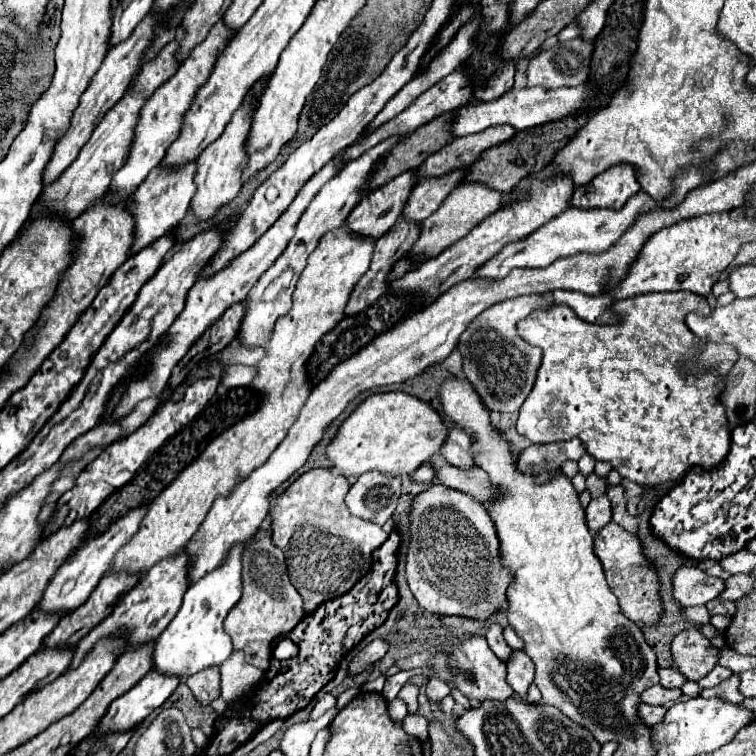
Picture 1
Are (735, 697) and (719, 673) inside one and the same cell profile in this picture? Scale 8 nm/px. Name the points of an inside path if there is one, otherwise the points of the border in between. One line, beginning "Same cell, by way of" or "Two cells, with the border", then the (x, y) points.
Two cells, with the border (702, 689), (717, 686), (717, 684), (723, 683), (727, 678), (730, 678), (734, 674)

